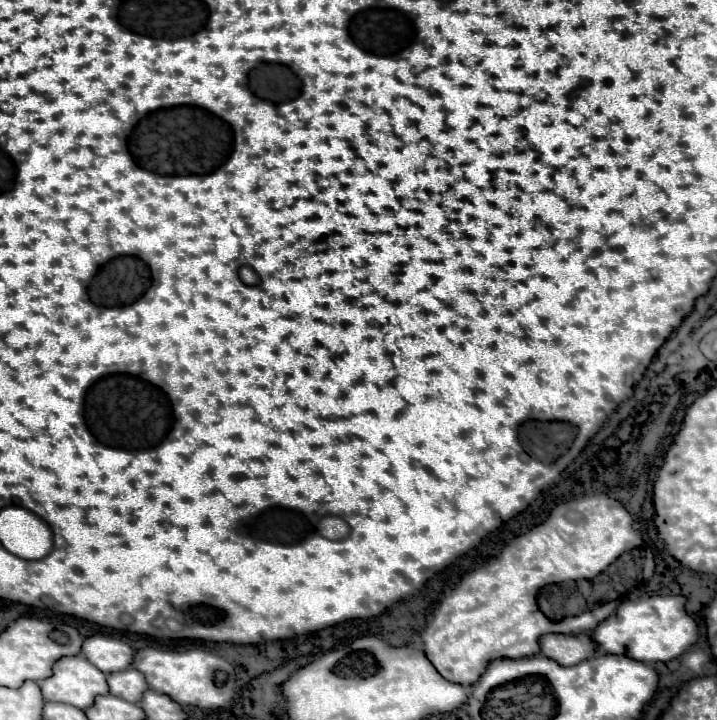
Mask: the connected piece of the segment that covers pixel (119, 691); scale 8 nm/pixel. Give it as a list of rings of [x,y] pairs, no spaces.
[[[125,669],[119,673],[109,673],[107,675],[107,685],[109,685],[109,693],[115,697],[121,697],[129,703],[139,703],[141,695],[147,689],[147,681],[143,677],[143,673],[139,673],[137,669]]]

